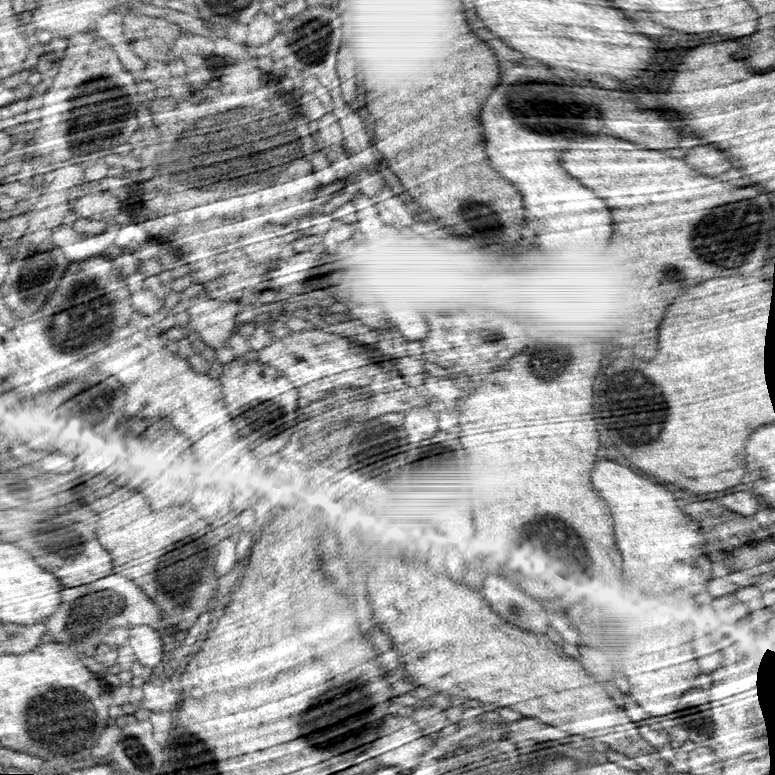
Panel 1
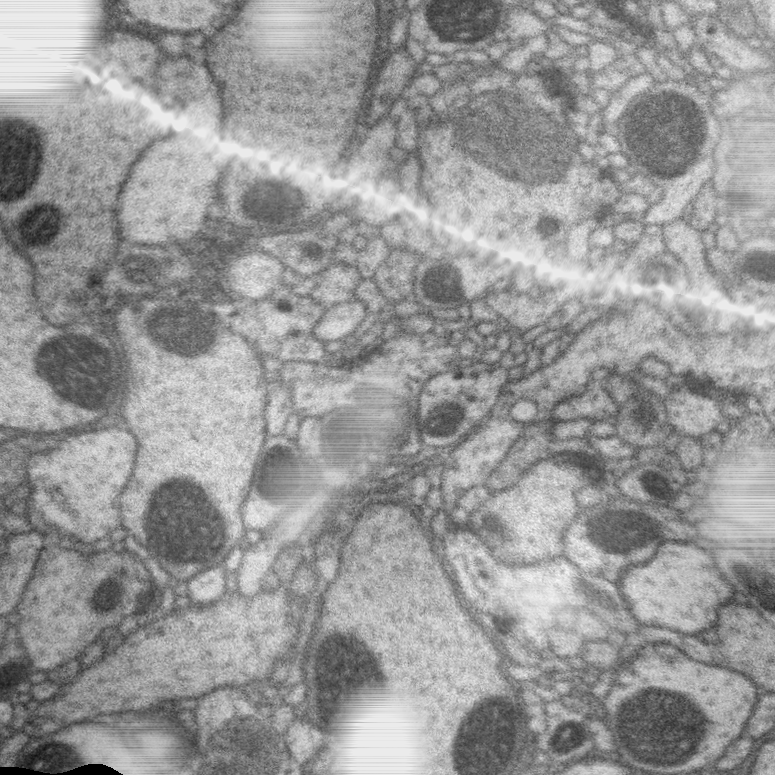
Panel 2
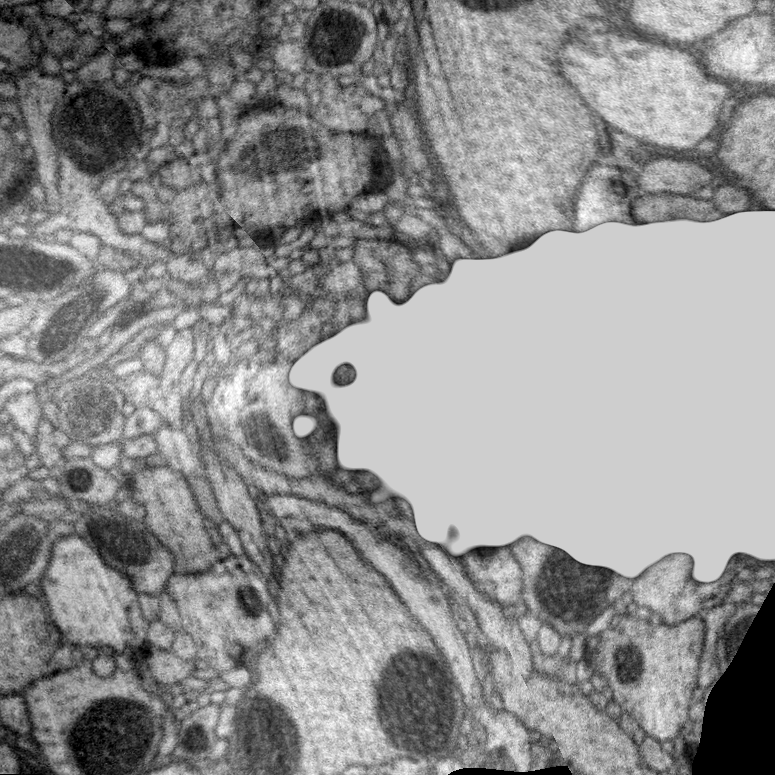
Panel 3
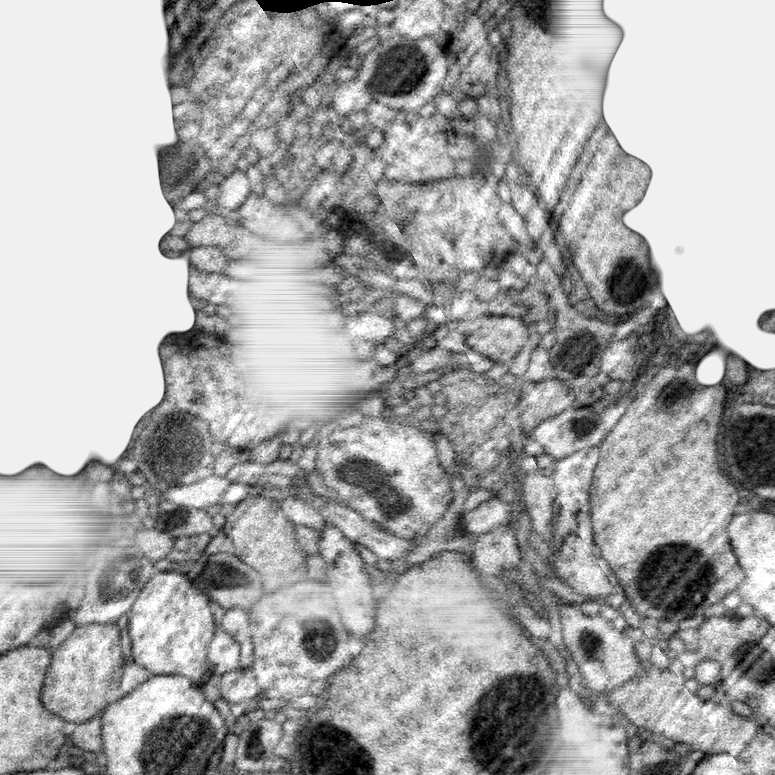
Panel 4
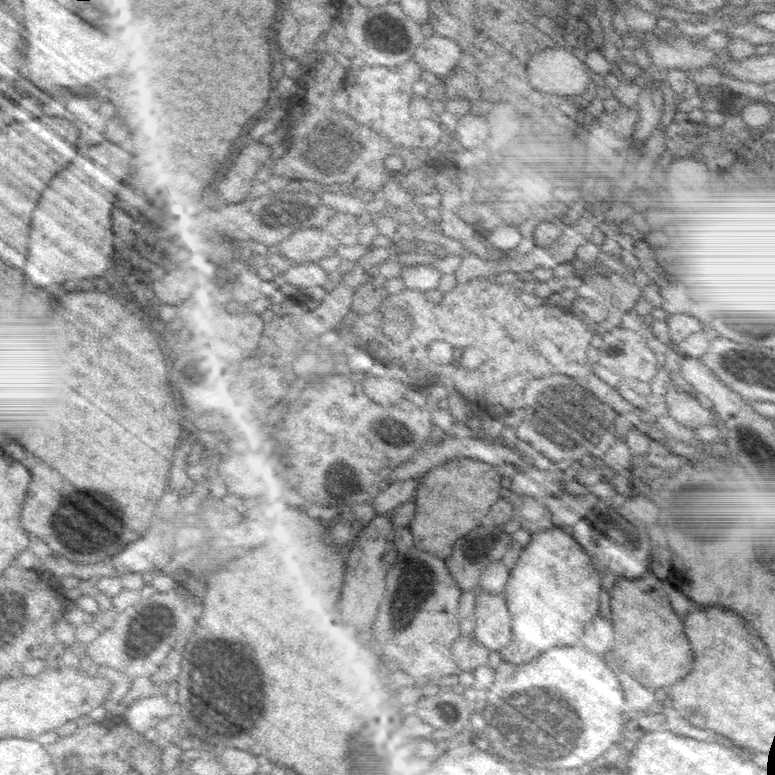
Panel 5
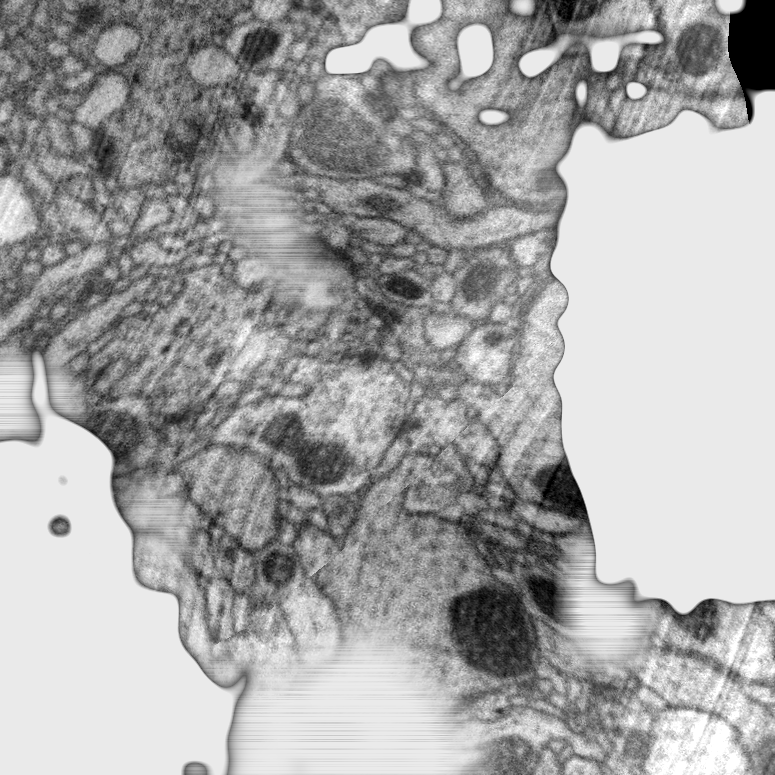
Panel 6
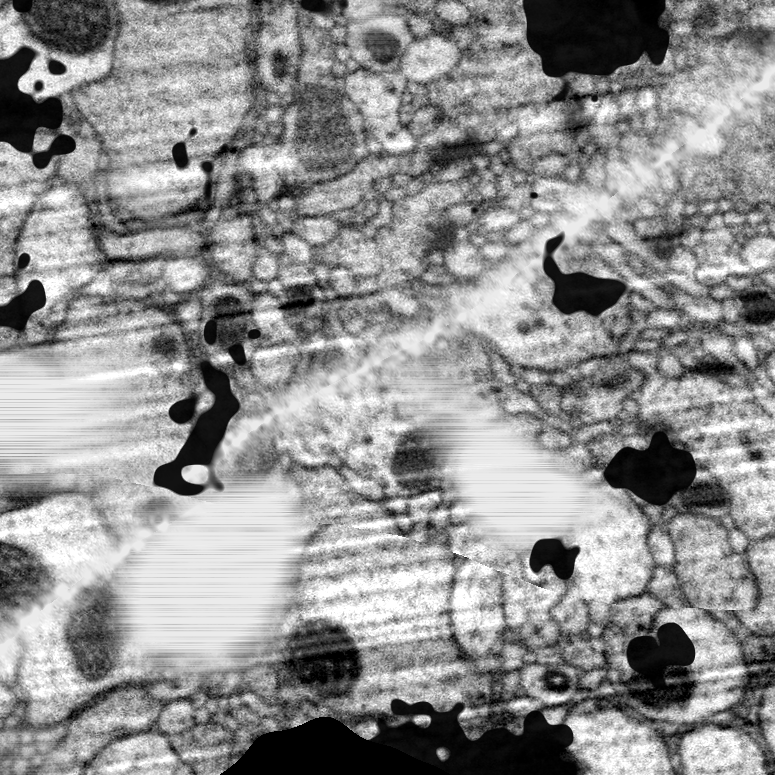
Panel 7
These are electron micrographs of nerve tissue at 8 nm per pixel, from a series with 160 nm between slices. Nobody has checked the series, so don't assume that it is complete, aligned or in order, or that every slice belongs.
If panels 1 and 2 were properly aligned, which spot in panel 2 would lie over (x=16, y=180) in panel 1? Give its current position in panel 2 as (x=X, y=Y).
(x=718, y=193)

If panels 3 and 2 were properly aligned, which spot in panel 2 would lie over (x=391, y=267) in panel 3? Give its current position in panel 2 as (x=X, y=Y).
(x=401, y=258)

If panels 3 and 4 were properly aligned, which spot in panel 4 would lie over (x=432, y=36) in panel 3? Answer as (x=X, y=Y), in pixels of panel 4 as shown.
(x=519, y=62)

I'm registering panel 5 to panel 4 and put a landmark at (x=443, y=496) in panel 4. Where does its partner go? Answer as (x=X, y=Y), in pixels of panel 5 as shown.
(x=296, y=446)

